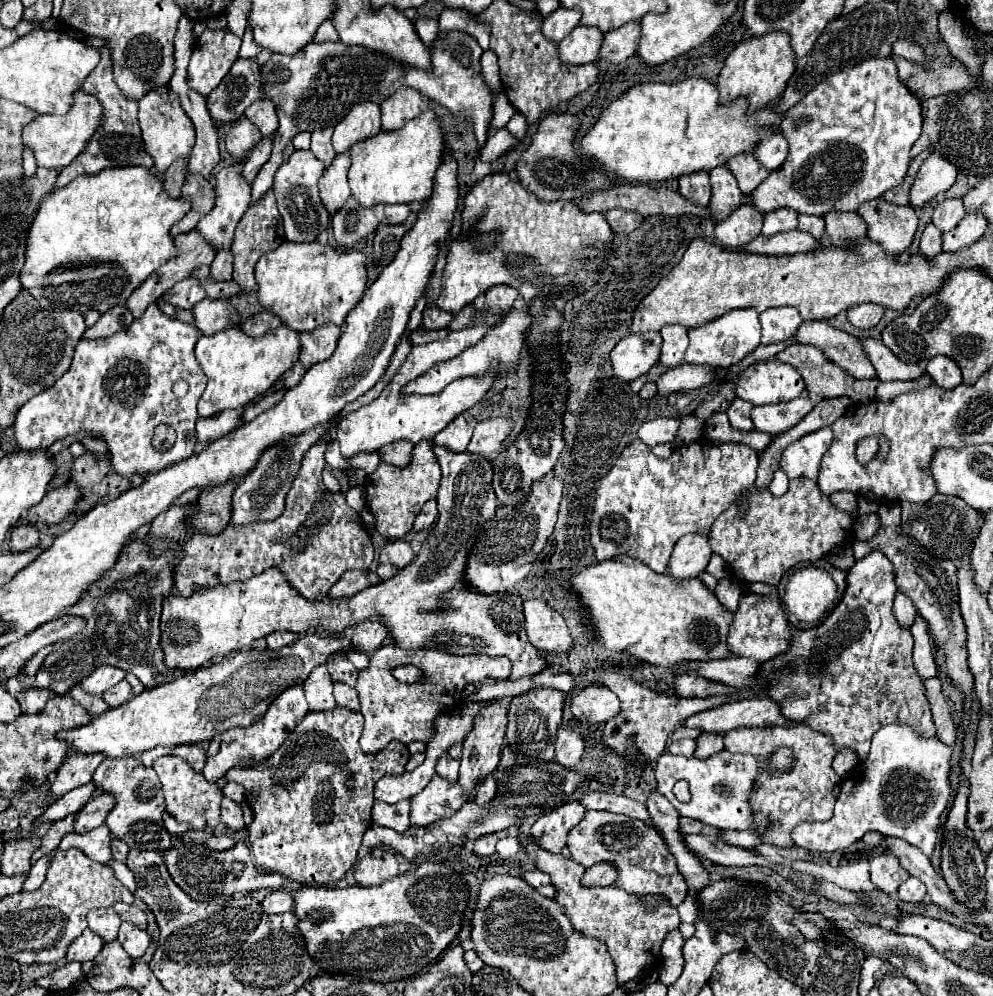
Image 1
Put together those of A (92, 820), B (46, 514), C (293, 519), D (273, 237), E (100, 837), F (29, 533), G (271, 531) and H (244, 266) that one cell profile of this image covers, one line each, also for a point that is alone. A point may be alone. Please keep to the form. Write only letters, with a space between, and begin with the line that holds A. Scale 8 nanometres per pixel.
A
B
C G
D H
E
F

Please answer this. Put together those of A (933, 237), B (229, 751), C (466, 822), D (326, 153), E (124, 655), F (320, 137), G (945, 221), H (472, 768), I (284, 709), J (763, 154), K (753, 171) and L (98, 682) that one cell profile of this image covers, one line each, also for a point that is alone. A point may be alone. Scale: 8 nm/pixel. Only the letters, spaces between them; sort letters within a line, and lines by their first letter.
A
B I
C
D F
E
G
H
J
K
L

